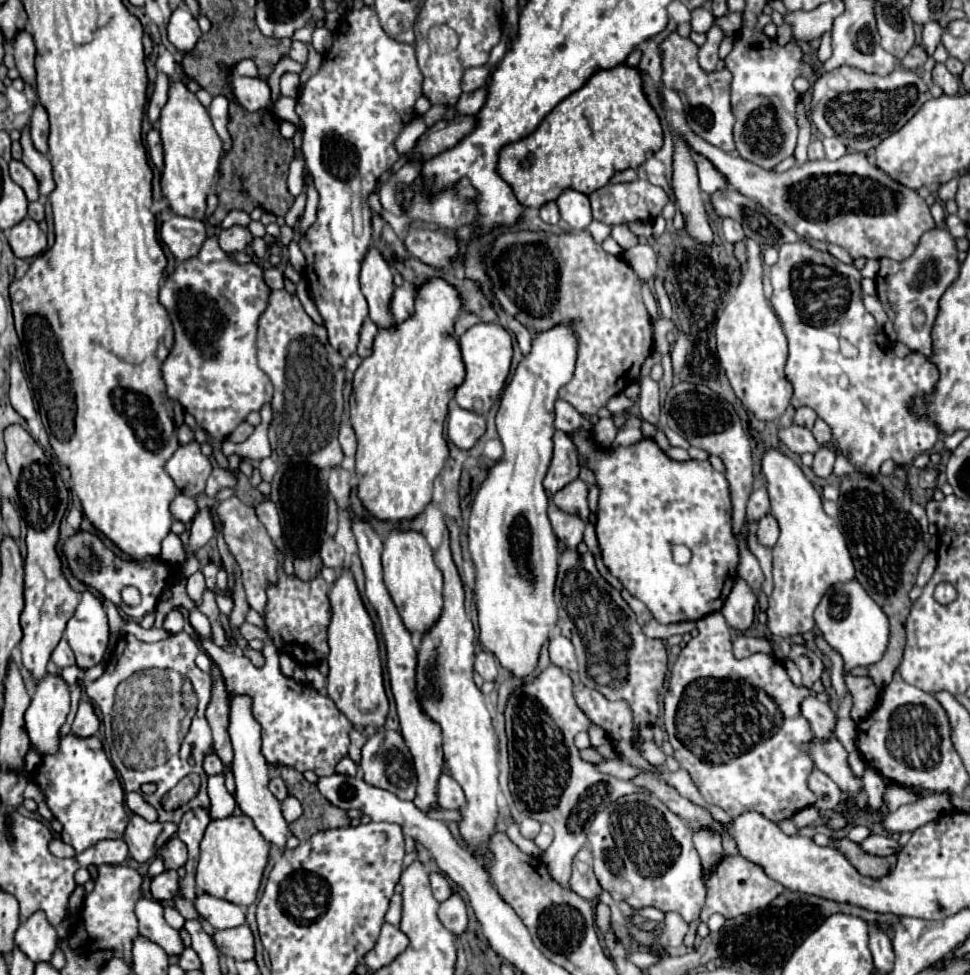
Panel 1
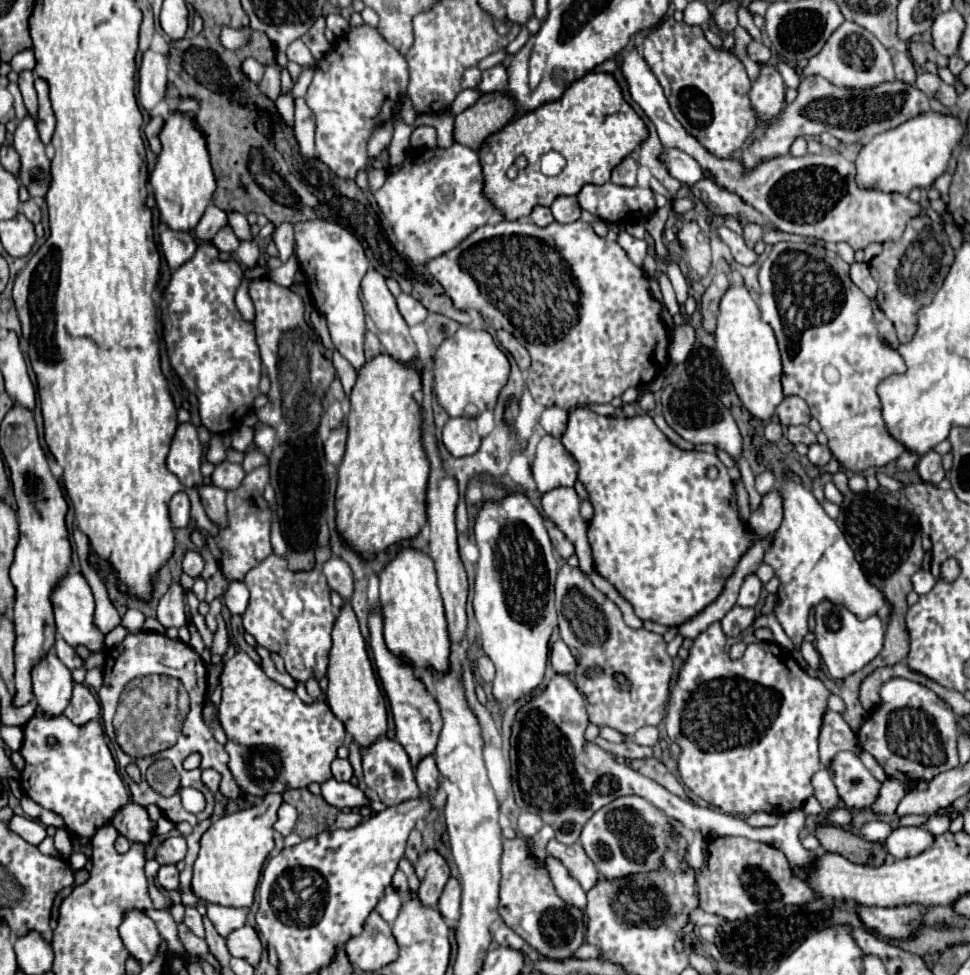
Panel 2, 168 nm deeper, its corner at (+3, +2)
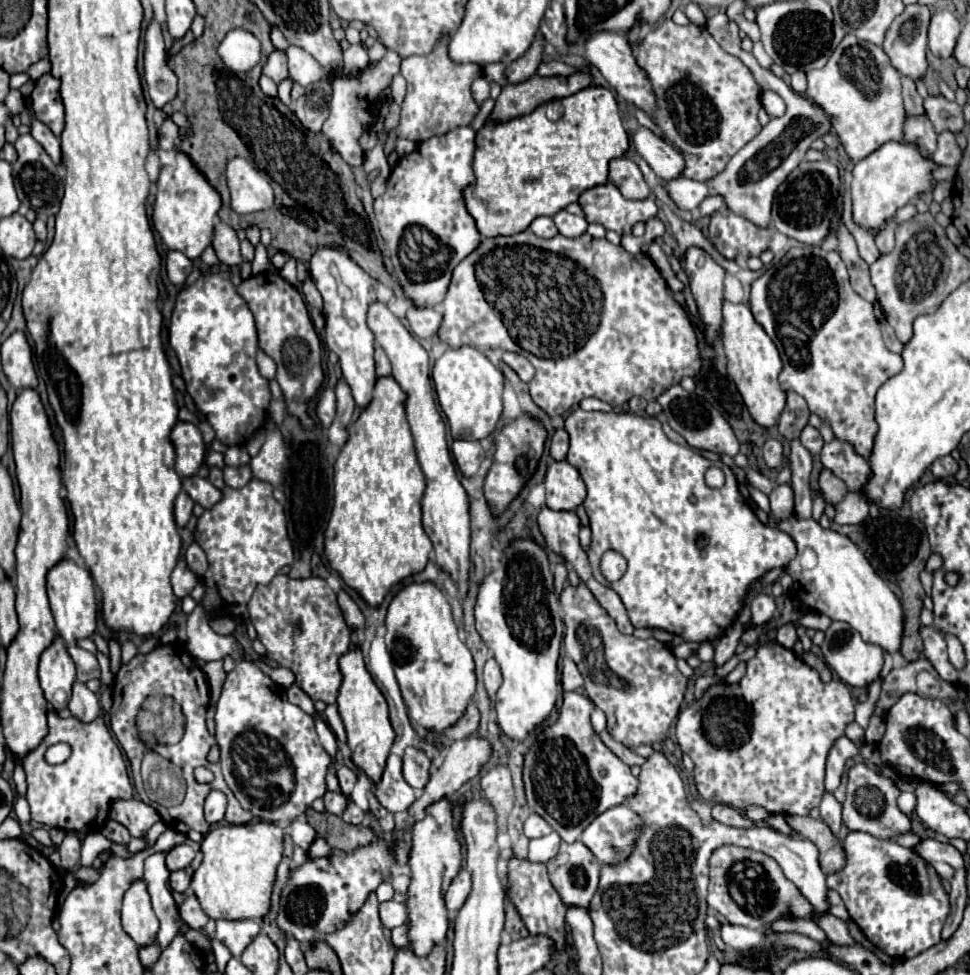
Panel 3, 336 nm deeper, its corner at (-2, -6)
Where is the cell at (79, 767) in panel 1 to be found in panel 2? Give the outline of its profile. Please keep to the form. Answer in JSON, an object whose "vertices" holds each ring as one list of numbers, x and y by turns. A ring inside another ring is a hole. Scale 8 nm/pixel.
{"vertices":[[34,712,22,732,24,744,20,754,26,766,20,772,20,784,24,794,42,808,60,814,66,822,66,830,76,834,80,842,88,842,98,828,112,820,116,808,122,808,130,800,130,792,118,774,108,744,104,742,100,722,90,720,84,726,76,726,64,714,46,716,44,712],[48,736,54,736,58,744,48,746]]}

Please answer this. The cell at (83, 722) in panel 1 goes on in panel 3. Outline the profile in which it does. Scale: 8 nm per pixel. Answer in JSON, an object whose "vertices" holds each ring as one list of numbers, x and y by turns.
{"vertices":[[75,682,73,696,69,702,69,710,77,720,87,724,87,722,93,722,101,714,101,704,99,704,99,698,95,692,87,690,85,684]]}

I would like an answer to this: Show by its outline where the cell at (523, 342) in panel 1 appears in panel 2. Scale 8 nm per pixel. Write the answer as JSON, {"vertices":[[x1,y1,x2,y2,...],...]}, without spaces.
{"vertices":[[500,330,498,334,496,334,496,340,514,356,514,360,516,360,516,364,518,364,518,368,524,372,524,370,528,370,530,368,530,356,528,356,528,350,510,334,510,332,504,332,504,330]]}

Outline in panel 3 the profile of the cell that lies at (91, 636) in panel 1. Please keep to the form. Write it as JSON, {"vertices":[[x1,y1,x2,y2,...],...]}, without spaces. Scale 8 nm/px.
{"vertices":[[69,558,55,564,47,574,47,594,51,602,51,612,55,616,57,632,67,644,75,644,81,638,93,636,93,632,97,630,97,598,93,578,85,568,79,568]]}

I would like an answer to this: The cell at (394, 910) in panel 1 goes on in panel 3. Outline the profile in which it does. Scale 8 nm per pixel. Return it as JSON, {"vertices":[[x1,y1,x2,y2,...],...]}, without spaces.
{"vertices":[[389,900,389,902,379,904,379,914,381,914,381,922,383,922,387,928,401,926,401,924,407,920,405,904,395,902,395,900]]}

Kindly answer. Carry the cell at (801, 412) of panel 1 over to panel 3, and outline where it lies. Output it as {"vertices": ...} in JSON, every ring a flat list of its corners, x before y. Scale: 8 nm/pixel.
{"vertices":[[789,392,787,394,787,406,779,418,779,432,787,438,787,440,793,440,793,438,799,438,801,430,807,426,809,422,809,408,807,408,807,402,795,394,795,392]]}

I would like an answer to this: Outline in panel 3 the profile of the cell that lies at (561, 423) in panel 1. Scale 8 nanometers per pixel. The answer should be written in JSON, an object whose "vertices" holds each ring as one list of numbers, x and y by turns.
{"vertices":[[557,428,551,436,551,456,555,460,563,460,569,450,569,434,563,428]]}

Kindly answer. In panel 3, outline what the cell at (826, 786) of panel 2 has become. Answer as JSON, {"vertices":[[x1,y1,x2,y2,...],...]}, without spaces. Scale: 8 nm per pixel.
{"vertices":[[825,792,823,800,819,804,819,810,821,810,821,820,837,834,841,828,841,804,837,802,837,798,831,792]]}

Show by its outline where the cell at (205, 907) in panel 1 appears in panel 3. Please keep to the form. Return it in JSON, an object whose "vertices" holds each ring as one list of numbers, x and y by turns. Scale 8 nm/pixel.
{"vertices":[[217,920,215,938,229,948,229,952,239,958,245,946,261,932,257,920]]}

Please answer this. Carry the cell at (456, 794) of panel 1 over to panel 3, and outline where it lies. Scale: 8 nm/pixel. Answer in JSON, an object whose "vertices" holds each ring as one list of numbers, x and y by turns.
{"vertices":[[407,748,403,754,403,776,411,788,423,790,429,782,429,768,431,760,419,748]]}

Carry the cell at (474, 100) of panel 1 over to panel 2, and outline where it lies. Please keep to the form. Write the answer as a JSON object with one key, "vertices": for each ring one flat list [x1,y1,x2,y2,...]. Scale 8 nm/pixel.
{"vertices":[[496,64,494,68,482,72,482,82,478,90,482,94,486,92,502,92,508,86,508,70,504,64]]}

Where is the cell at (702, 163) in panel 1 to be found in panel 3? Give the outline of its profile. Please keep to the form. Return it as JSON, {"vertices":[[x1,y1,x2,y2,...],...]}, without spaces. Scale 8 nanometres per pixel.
{"vertices":[[639,126,633,134,633,144,661,180,675,180,685,170,683,156,651,130]]}

